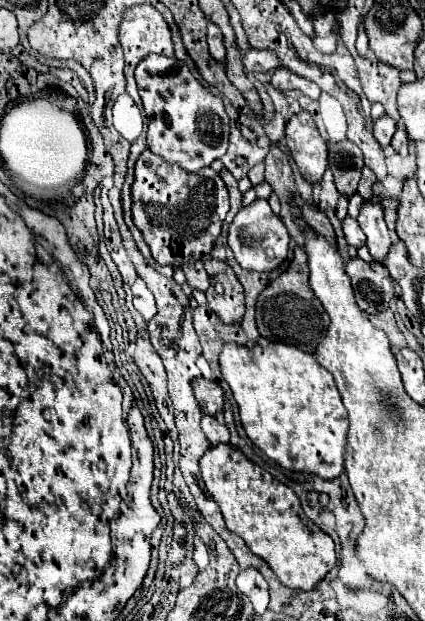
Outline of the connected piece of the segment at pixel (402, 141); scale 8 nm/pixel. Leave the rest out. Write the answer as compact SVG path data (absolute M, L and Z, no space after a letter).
M397 128L397 132L393 134L393 140L391 140L391 146L401 156L407 156L409 154L409 138L407 138L405 128Z

